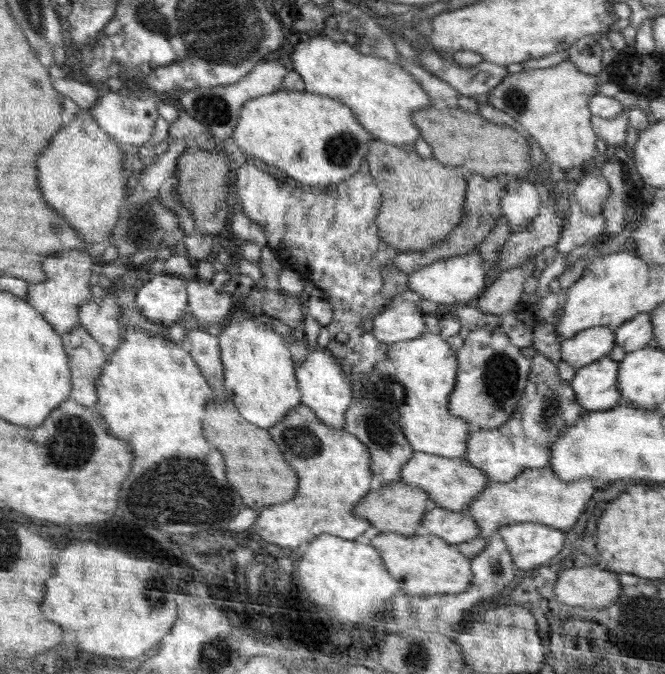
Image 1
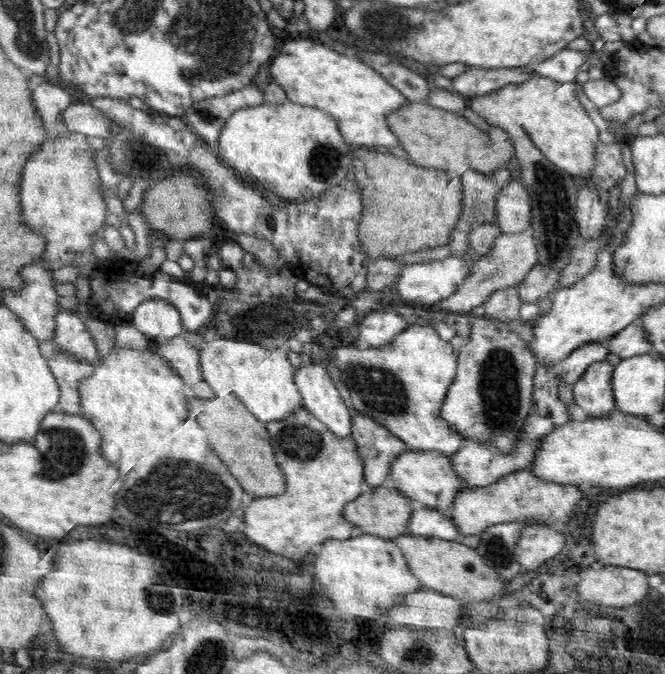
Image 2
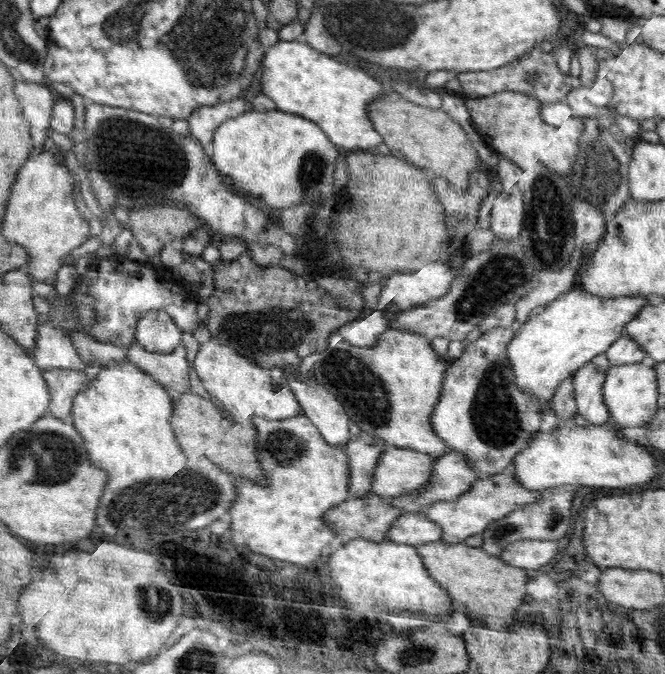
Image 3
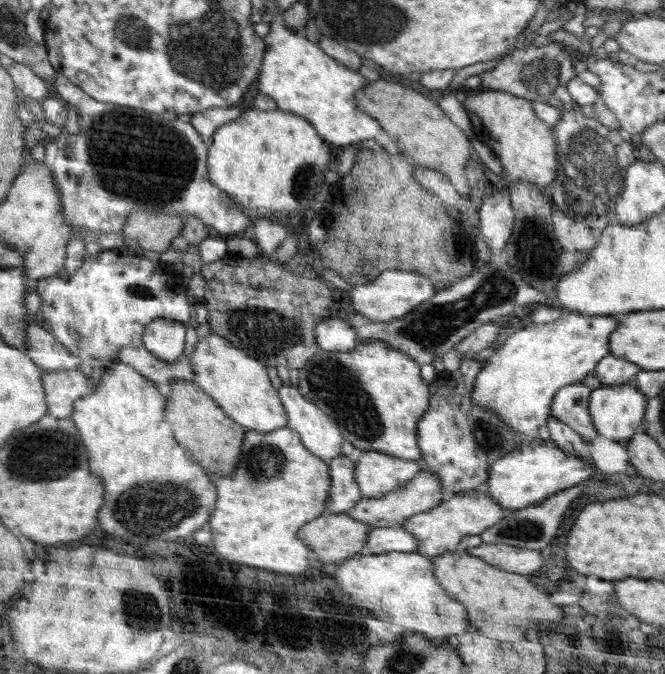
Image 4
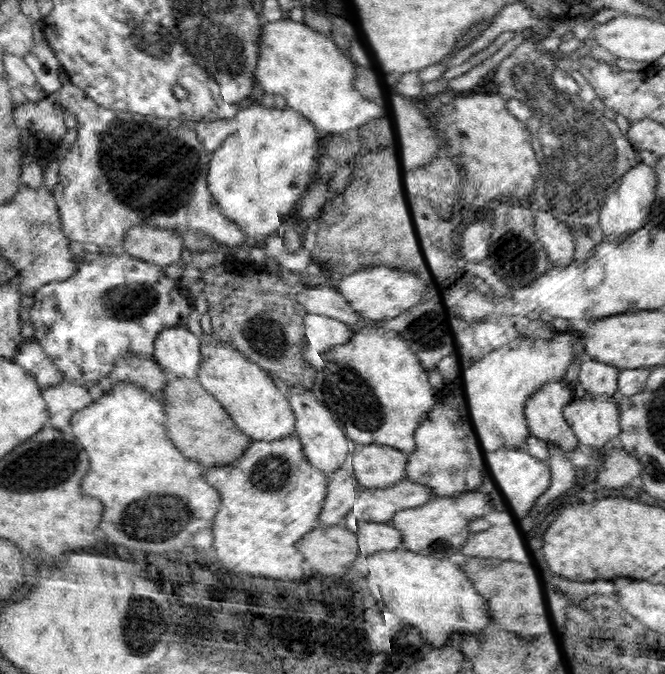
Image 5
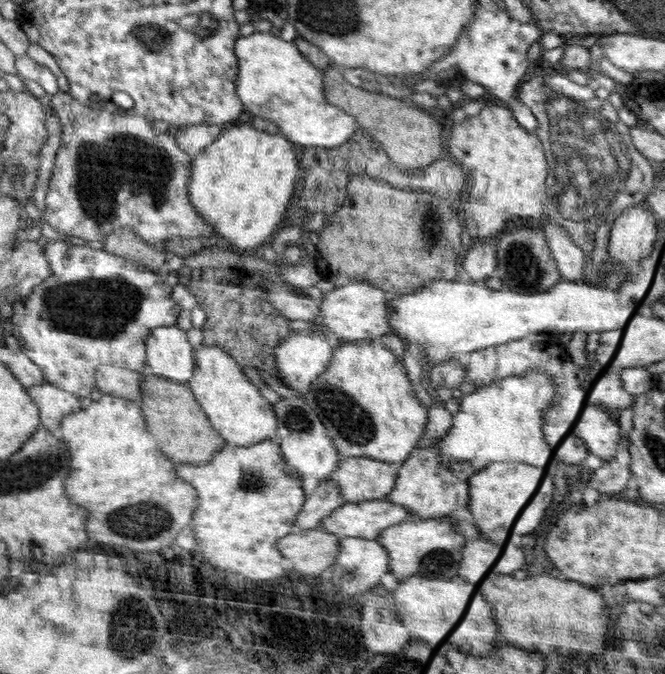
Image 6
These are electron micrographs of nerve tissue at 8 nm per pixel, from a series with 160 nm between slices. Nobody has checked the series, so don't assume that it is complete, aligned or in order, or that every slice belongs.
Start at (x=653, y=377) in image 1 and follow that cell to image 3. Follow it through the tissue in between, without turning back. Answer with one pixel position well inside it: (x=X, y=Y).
(x=630, y=391)

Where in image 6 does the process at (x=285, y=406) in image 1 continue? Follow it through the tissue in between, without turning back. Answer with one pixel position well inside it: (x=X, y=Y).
(x=239, y=414)

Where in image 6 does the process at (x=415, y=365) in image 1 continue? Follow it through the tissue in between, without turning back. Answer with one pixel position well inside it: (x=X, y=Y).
(x=365, y=398)

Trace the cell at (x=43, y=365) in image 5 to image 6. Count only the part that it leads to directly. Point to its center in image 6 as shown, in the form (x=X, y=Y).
(x=25, y=370)

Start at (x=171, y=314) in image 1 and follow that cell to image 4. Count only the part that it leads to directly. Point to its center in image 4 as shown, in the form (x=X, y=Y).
(x=165, y=338)

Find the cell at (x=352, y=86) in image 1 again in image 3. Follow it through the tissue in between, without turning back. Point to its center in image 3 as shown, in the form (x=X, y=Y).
(x=302, y=81)

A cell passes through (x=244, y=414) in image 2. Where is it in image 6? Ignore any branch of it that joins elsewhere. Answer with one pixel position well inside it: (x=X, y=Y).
(x=174, y=416)

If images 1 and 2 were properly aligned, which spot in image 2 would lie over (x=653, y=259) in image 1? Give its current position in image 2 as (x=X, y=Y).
(x=658, y=254)

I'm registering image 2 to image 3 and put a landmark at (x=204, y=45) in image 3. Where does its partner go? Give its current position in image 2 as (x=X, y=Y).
(x=205, y=44)

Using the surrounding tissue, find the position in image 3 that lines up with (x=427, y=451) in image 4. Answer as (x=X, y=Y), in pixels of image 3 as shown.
(x=433, y=445)

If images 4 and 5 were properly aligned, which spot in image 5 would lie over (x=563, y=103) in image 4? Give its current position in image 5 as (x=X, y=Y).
(x=553, y=99)

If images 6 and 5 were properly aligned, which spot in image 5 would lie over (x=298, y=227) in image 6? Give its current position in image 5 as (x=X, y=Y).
(x=298, y=216)

